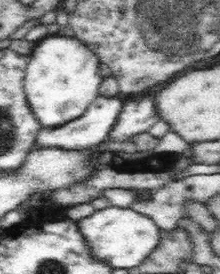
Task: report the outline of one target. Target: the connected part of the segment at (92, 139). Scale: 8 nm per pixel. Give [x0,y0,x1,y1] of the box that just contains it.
[36,93,128,148]

